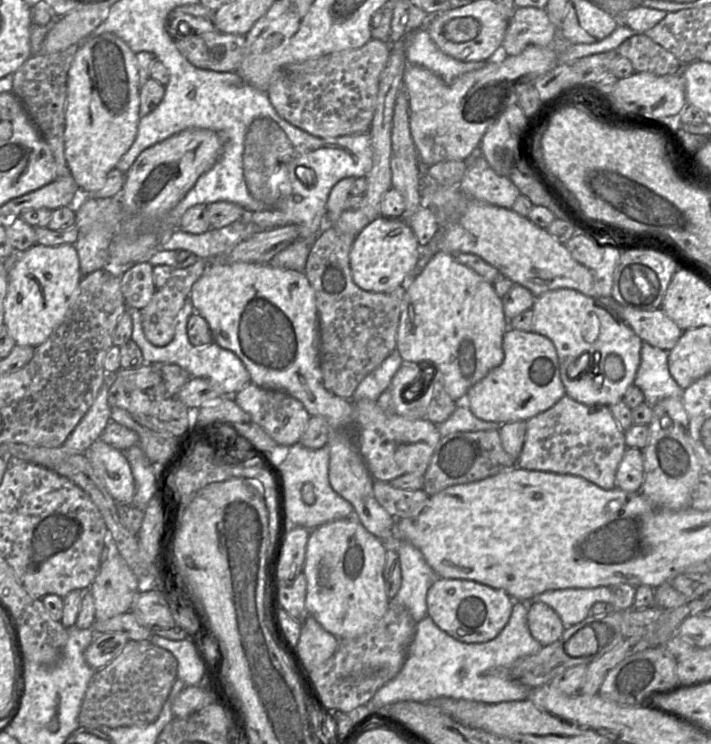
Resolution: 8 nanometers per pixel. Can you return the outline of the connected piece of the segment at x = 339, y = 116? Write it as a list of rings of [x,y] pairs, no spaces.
[[[371,39],[364,46],[288,64],[273,75],[267,95],[278,115],[319,138],[369,133],[379,79],[390,56],[390,43]]]

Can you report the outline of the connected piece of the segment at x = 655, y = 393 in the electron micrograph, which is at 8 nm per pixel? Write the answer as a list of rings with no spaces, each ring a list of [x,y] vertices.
[[[644,341],[634,385],[641,389],[644,402],[650,407],[665,398],[682,399],[684,391],[670,374],[668,352]]]

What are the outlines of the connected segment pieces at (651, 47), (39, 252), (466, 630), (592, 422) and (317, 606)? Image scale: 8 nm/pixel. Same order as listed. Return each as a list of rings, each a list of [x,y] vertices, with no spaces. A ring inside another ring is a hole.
[[[635,34],[616,50],[618,55],[631,61],[636,72],[664,76],[680,74],[684,68],[672,53],[645,34]]]
[[[36,244],[24,252],[8,272],[4,324],[18,346],[37,347],[64,321],[78,295],[82,278],[74,244]]]
[[[439,578],[426,596],[427,616],[445,633],[463,643],[494,639],[508,623],[514,599],[505,591],[464,579]]]
[[[565,395],[549,409],[526,421],[526,435],[516,466],[582,477],[605,490],[616,487],[615,477],[627,445],[609,406],[585,405]]]
[[[354,515],[310,530],[302,569],[307,581],[305,608],[309,616],[339,640],[357,638],[371,630],[389,607],[383,579],[386,551],[383,542],[367,531]]]

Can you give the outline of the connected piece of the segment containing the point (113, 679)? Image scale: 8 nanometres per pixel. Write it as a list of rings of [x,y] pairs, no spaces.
[[[129,640],[119,655],[92,677],[78,717],[80,727],[119,728],[155,722],[177,679],[177,669],[177,659],[168,650],[149,640]]]

